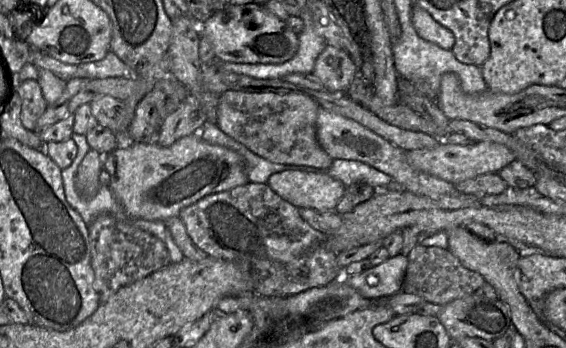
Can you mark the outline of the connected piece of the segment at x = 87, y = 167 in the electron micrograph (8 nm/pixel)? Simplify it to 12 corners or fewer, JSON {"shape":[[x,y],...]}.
{"shape":[[90,149],[75,177],[75,188],[92,200],[101,187],[103,155]]}

